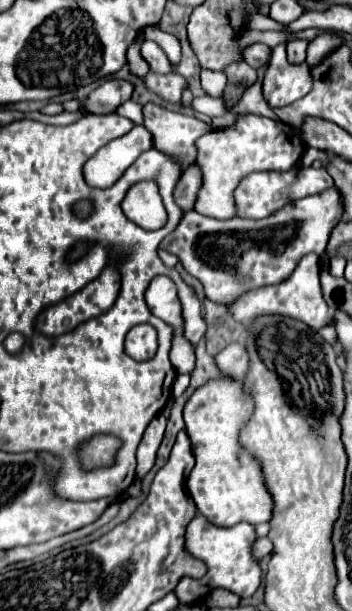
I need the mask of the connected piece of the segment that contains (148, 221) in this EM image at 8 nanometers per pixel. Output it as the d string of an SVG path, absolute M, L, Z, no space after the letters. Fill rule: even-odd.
M147 180L134 184L126 192L121 208L128 220L136 222L146 230L158 230L166 222L166 210L154 181Z

